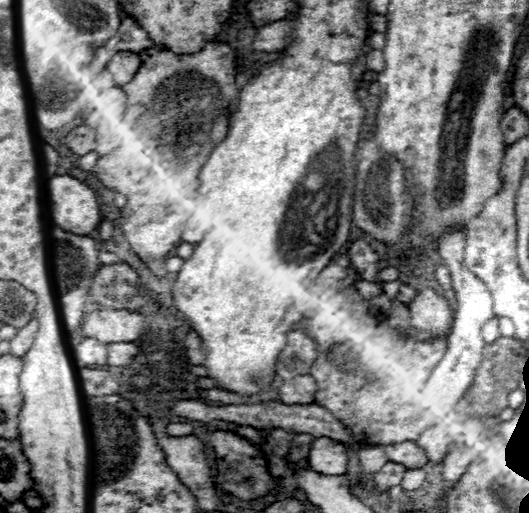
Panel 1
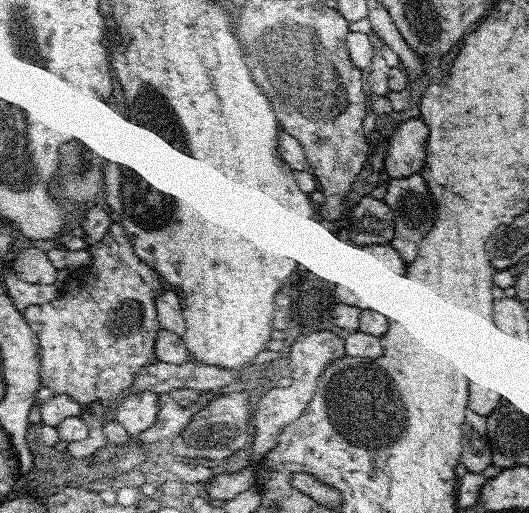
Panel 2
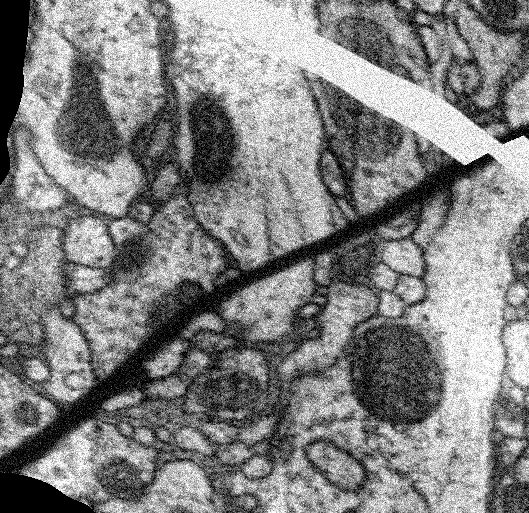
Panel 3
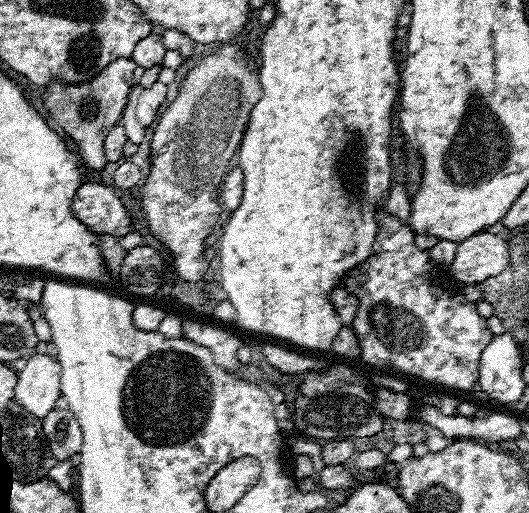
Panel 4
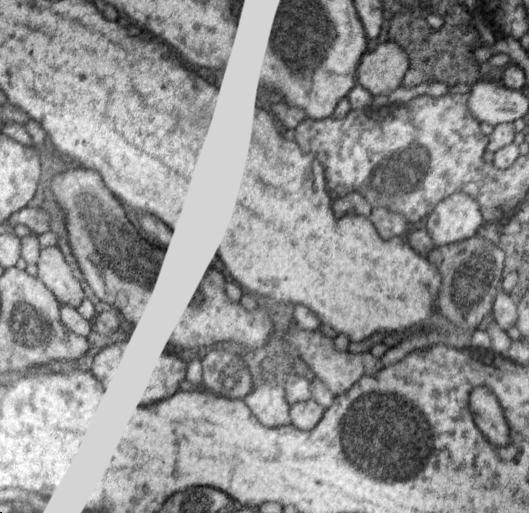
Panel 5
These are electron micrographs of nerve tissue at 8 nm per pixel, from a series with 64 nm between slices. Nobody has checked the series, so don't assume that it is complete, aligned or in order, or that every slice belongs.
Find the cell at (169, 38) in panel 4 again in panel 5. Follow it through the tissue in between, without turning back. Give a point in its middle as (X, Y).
(38, 218)

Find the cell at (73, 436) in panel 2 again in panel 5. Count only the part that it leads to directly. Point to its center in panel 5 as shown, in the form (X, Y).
(506, 157)

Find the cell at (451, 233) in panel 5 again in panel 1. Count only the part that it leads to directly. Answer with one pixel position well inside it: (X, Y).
(329, 458)

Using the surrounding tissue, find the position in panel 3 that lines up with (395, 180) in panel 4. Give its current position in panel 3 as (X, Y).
(171, 153)

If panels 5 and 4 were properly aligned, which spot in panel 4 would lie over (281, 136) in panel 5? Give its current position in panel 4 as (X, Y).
(372, 204)

